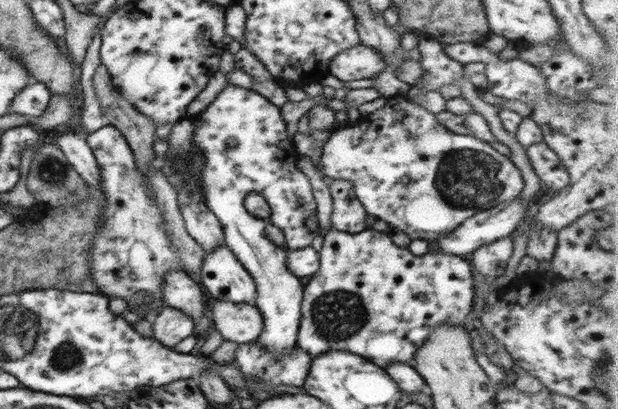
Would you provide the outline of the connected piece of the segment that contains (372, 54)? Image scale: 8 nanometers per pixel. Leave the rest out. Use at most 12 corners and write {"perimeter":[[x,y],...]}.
{"perimeter":[[363,44],[340,51],[328,66],[343,82],[387,69],[382,55]]}

